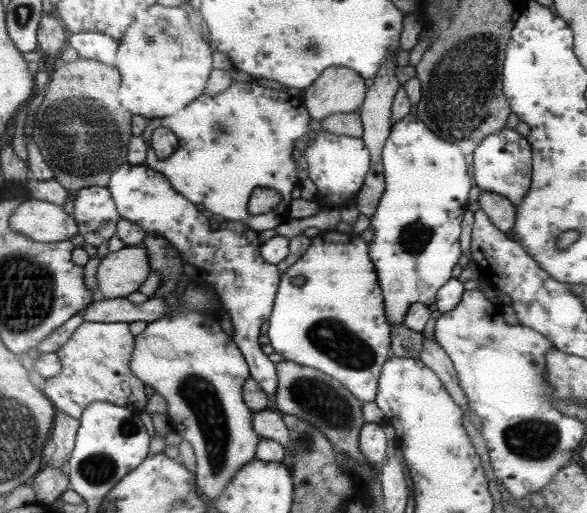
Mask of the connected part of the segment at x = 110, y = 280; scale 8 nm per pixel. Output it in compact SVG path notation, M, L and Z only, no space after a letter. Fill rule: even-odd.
M141 242L110 252L99 266L97 279L104 298L126 298L139 291L151 275L151 259Z

